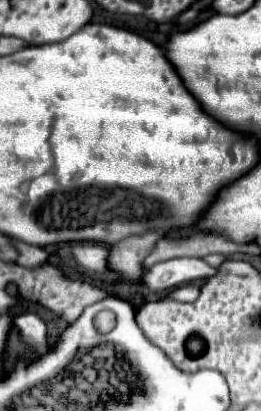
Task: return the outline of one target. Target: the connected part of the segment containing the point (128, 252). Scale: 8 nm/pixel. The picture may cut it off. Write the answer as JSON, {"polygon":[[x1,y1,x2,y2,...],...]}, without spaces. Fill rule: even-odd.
{"polygon":[[152,231,152,233,144,233,140,237,126,237,124,241,118,241,116,245,112,245,112,255,108,261,108,267,112,271,118,271,120,275,124,275,124,279,136,283,142,277,142,259,150,253,150,249,154,247,154,243,162,239,160,231]]}

